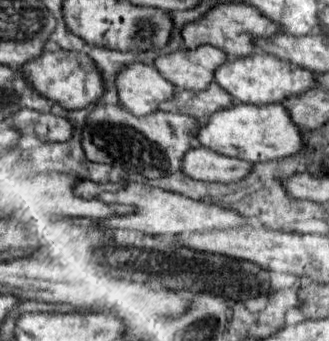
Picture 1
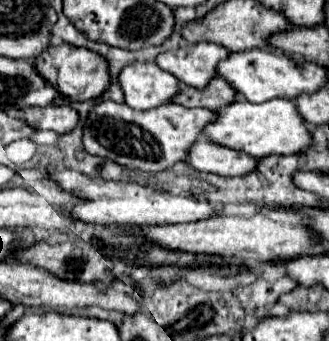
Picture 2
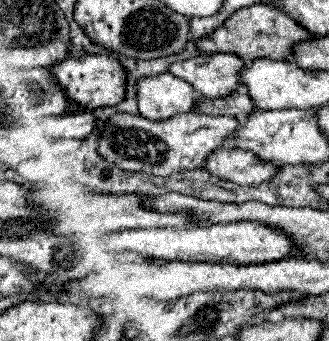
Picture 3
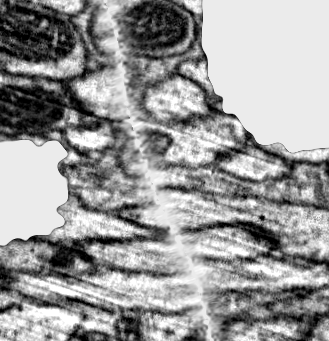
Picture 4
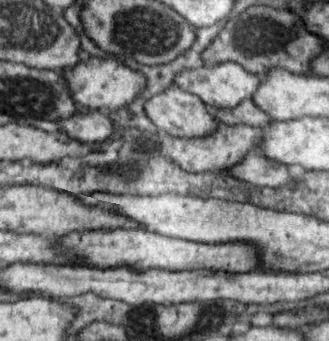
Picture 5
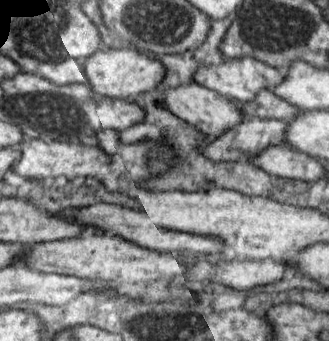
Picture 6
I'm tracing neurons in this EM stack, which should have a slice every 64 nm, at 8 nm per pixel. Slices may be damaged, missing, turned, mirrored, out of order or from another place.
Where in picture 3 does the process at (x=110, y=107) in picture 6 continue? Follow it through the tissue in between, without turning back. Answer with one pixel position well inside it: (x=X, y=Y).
(x=65, y=127)

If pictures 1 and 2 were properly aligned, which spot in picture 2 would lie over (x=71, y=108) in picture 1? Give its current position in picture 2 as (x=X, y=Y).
(x=65, y=101)

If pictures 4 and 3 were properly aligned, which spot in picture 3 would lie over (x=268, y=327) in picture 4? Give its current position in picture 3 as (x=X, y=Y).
(x=268, y=330)

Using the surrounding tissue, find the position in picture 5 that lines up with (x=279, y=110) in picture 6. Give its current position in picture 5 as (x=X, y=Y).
(x=270, y=120)

